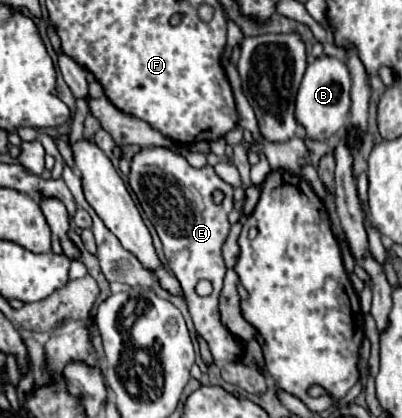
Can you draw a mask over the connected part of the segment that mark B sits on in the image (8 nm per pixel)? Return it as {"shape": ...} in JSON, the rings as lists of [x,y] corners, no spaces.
{"shape":[[[321,56],[307,66],[295,102],[295,118],[305,128],[311,140],[327,142],[333,134],[337,134],[347,126],[349,108],[351,108],[349,92],[351,92],[351,74],[347,64],[339,62],[337,58]]]}

